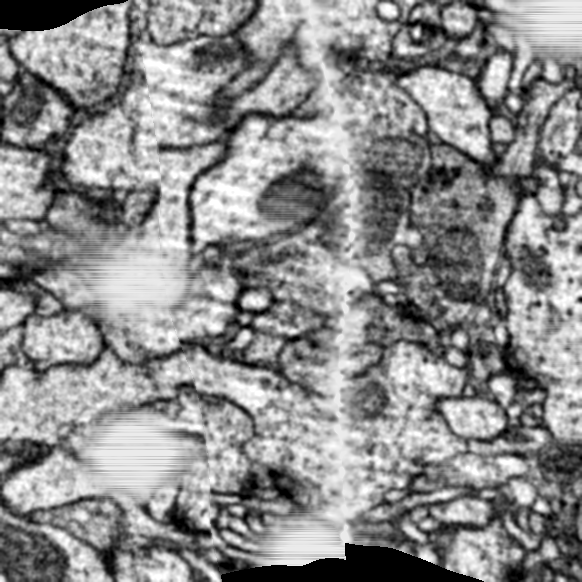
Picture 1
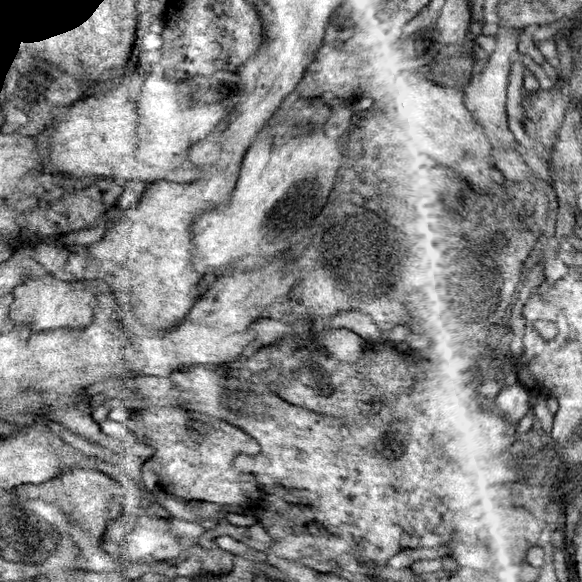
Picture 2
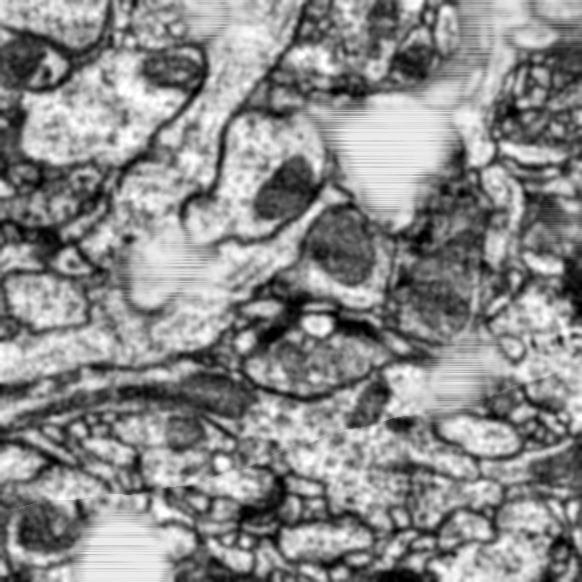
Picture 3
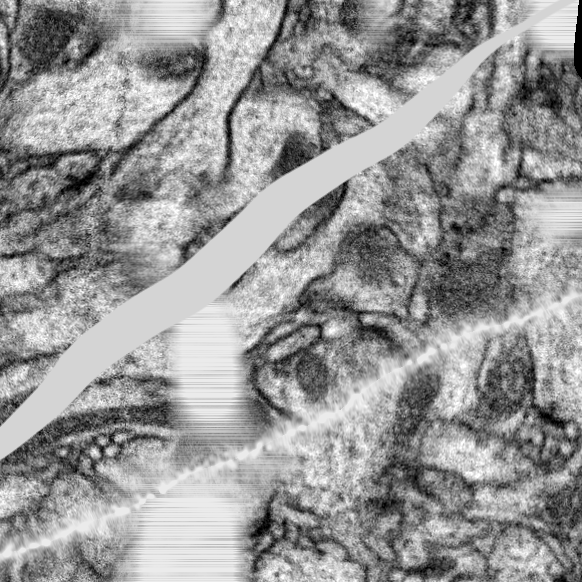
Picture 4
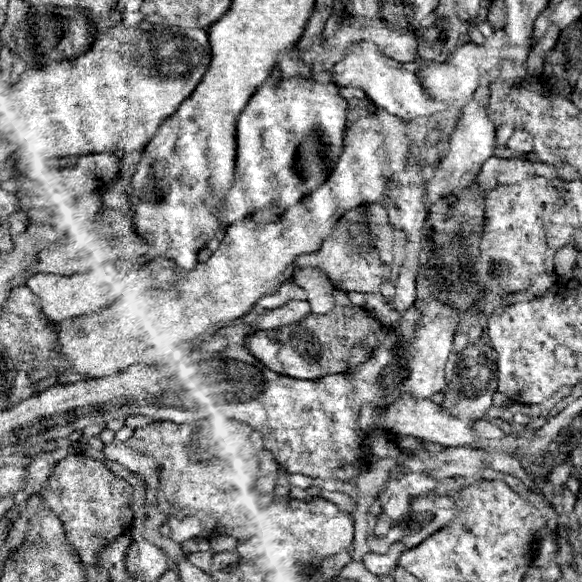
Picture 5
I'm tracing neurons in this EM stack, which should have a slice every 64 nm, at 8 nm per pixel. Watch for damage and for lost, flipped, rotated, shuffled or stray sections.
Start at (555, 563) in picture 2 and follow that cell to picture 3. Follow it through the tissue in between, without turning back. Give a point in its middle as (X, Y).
(577, 536)

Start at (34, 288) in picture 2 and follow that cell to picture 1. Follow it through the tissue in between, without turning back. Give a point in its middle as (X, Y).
(70, 338)

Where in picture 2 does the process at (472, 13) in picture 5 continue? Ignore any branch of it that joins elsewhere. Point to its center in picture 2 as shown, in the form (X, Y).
(454, 22)

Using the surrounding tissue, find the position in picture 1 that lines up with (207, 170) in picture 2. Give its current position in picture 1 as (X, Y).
(205, 134)

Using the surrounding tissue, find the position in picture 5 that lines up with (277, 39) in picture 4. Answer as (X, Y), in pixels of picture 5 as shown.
(303, 34)

